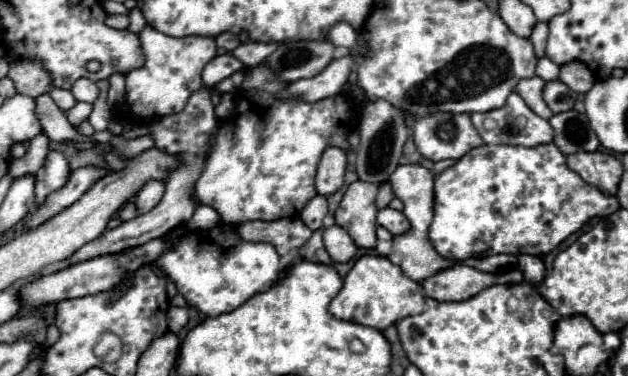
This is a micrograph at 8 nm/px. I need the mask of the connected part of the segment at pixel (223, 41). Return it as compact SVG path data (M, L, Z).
M221 33L215 37L215 43L217 43L217 49L219 51L233 51L237 45L239 45L239 39L237 35L231 35L231 33Z

